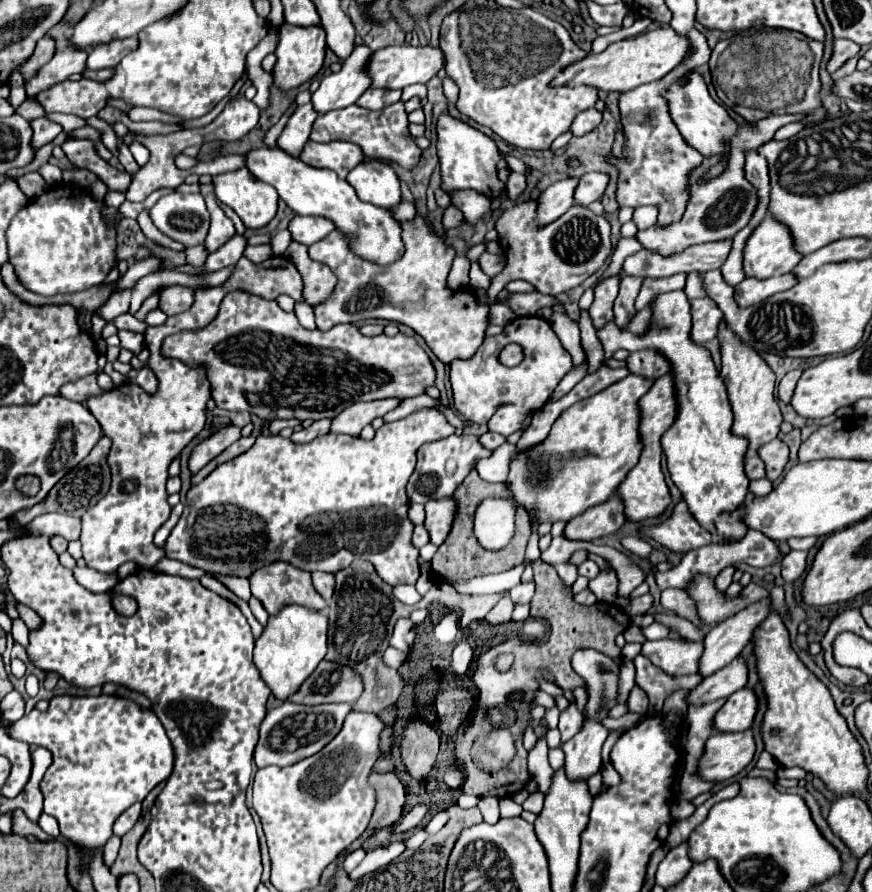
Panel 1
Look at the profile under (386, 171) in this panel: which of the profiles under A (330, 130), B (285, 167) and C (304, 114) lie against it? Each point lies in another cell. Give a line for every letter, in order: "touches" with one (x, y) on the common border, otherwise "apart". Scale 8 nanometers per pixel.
A: touches (378, 160)
B: touches (361, 199)
C: apart

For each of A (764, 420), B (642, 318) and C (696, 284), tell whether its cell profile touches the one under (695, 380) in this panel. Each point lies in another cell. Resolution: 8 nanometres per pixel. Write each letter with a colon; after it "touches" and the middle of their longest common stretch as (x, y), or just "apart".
A: touches (731, 425)
B: touches (648, 326)
C: touches (686, 295)

